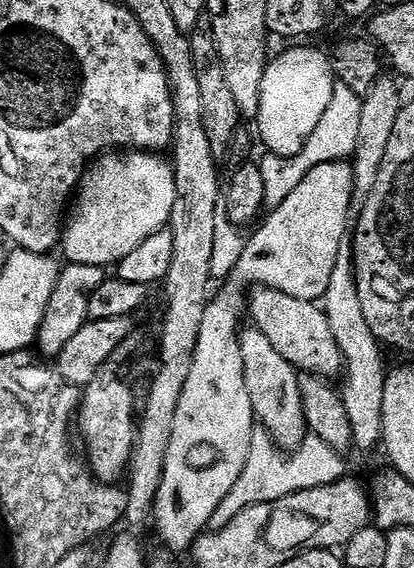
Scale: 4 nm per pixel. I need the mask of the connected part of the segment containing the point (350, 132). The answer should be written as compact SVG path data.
M337 82L334 97L330 97L330 105L326 105L326 113L322 113L322 121L318 121L314 133L310 133L306 145L302 145L299 153L285 159L280 155L268 153L265 154L264 160L259 160L258 166L264 186L264 205L268 211L278 209L278 205L282 205L282 201L286 201L286 197L290 197L290 193L294 193L294 189L302 185L310 169L318 169L318 165L326 165L339 159L351 160L358 145L358 128L363 104L362 96L354 93L354 89Z

